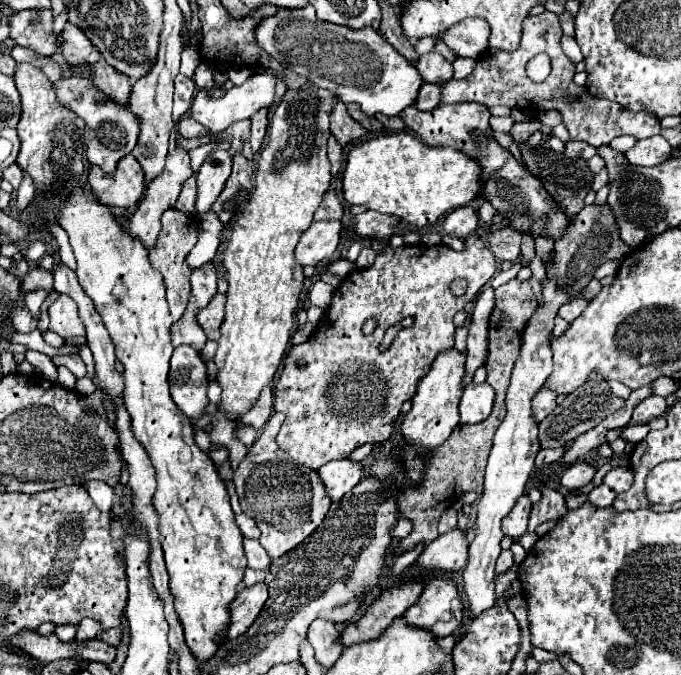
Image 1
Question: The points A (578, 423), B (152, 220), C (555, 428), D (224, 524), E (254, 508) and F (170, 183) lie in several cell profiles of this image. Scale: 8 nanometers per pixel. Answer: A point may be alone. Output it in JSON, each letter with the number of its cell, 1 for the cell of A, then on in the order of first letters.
{"A":1,"B":2,"C":1,"D":3,"E":4,"F":2}

